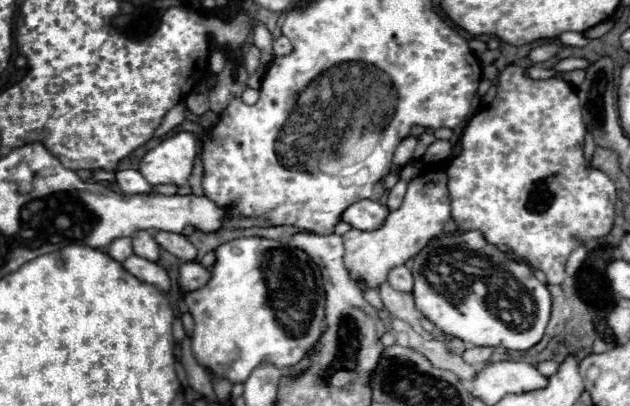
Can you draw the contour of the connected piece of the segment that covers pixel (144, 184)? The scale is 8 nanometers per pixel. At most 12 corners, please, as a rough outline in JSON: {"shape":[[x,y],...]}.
{"shape":[[121,170],[117,184],[125,194],[155,190],[137,170]]}

